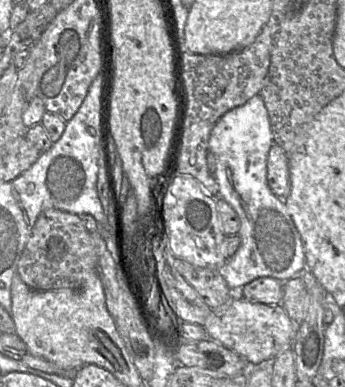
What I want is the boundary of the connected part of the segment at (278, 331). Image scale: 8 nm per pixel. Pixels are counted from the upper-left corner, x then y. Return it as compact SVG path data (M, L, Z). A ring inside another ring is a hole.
M234 293L223 306L211 309L203 327L207 337L220 342L253 364L273 360L283 350L293 348L296 333L296 325L282 304L250 302Z

